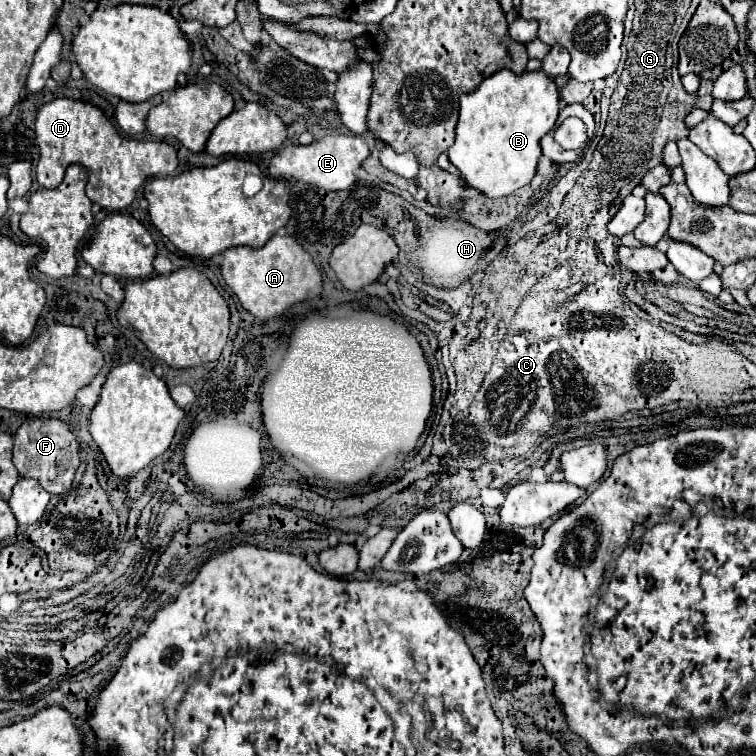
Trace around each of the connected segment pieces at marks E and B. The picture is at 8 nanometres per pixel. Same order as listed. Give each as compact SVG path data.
M327 134L307 146L287 144L275 152L269 162L269 174L273 178L297 178L301 182L313 184L327 192L339 192L349 188L355 182L353 172L361 166L361 162L369 156L369 146L359 136L349 134Z
M499 70L483 80L479 88L463 94L459 102L455 142L447 154L465 184L489 198L509 196L529 184L541 158L539 140L555 126L559 114L555 82L541 70L523 74Z

